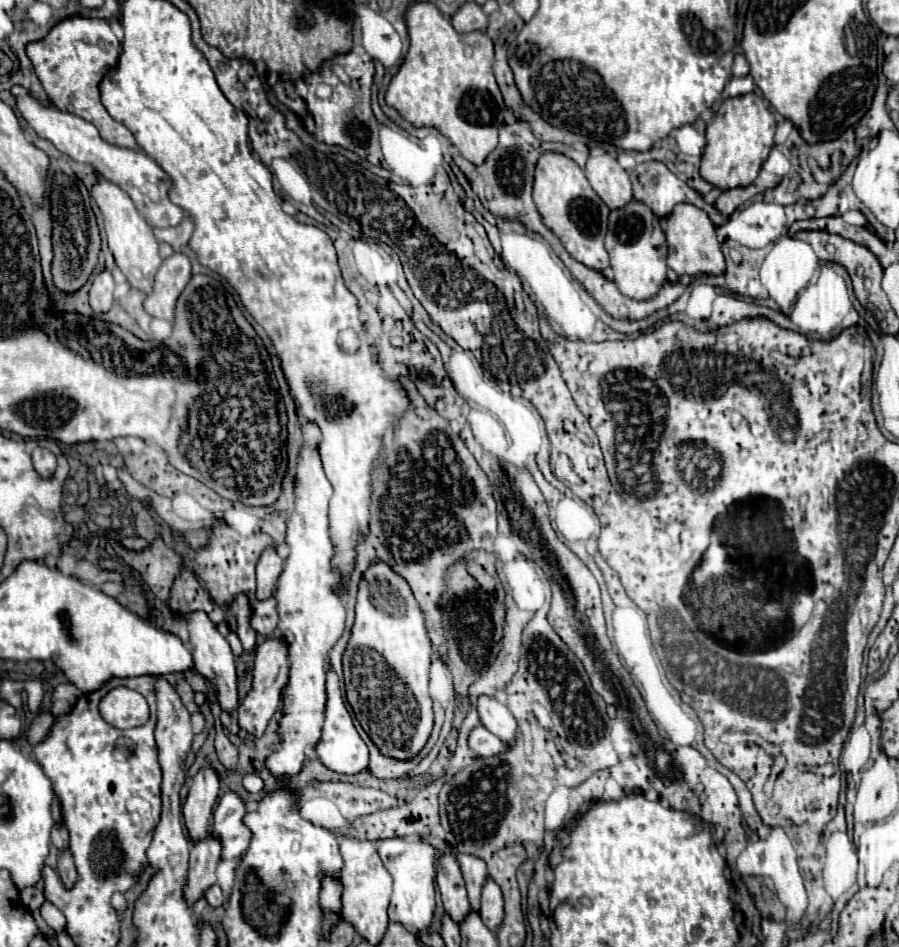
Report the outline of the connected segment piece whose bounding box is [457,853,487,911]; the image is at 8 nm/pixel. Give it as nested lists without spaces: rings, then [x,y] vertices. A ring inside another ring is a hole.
[[[457,853],[461,871],[463,871],[463,879],[467,885],[467,893],[469,893],[469,903],[471,909],[479,911],[479,897],[481,897],[481,885],[487,877],[487,867],[485,861],[481,857],[475,855],[467,855],[467,853]]]

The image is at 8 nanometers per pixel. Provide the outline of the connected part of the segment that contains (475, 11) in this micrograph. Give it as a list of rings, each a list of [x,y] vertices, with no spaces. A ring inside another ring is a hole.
[[[465,3],[461,9],[451,17],[455,31],[471,33],[471,31],[485,31],[487,29],[487,15],[477,3]]]

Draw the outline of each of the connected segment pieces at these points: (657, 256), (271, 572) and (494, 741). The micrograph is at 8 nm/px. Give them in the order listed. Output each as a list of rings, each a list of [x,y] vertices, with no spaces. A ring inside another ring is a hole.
[[[631,201],[623,209],[615,209],[609,215],[609,231],[605,237],[605,249],[611,257],[611,269],[615,273],[615,285],[619,291],[635,301],[645,301],[657,295],[667,281],[667,241],[659,219],[653,211]]]
[[[267,549],[259,563],[257,563],[257,589],[255,589],[255,597],[259,601],[267,599],[273,595],[279,573],[283,569],[283,559],[277,555],[275,549]]]
[[[483,725],[471,729],[469,747],[479,757],[493,757],[495,753],[503,753],[503,749],[507,749],[507,745],[499,741],[499,737],[495,737],[491,731],[483,729]]]

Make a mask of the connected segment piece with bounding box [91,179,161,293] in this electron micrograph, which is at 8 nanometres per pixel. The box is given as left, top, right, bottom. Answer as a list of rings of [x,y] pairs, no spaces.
[[[99,179],[93,185],[91,195],[103,215],[105,233],[107,233],[109,249],[115,257],[115,263],[119,265],[119,269],[123,271],[123,275],[127,277],[131,287],[135,287],[143,293],[149,293],[151,285],[153,285],[153,277],[161,265],[159,243],[153,235],[153,229],[147,225],[147,221],[143,221],[143,217],[139,217],[139,211],[135,209],[131,197],[117,183],[107,181],[107,179]]]

